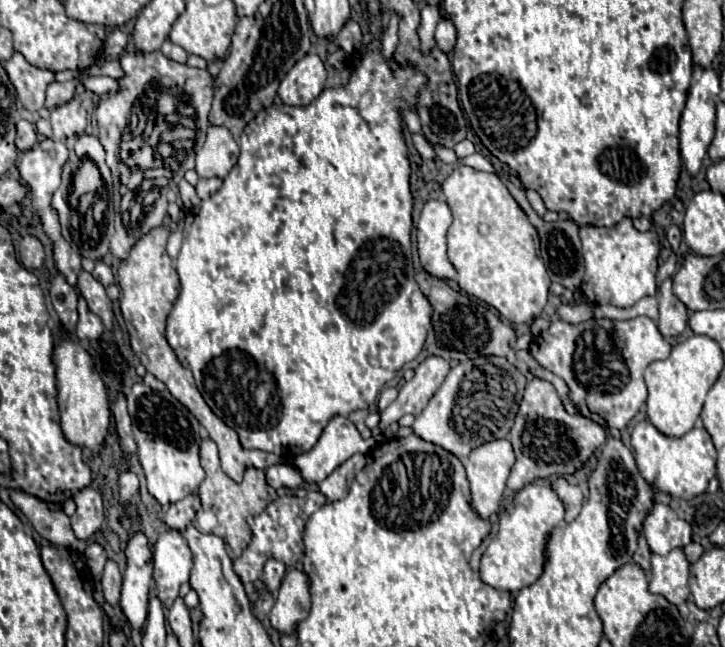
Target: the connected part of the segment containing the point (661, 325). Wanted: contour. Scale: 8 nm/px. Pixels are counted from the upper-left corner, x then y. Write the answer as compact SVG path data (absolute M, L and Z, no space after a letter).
M667 278L667 282L659 286L657 300L659 300L659 320L657 320L659 332L665 338L677 338L687 328L687 308L673 294L671 278Z

